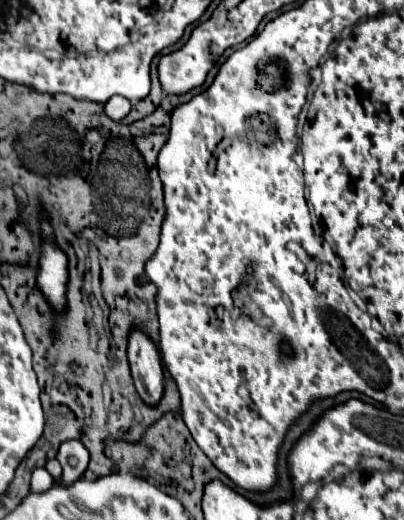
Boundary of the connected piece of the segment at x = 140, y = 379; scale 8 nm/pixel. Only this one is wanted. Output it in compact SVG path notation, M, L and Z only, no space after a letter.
M142 330L128 336L128 362L138 394L144 402L156 404L164 390L164 368L158 346Z

